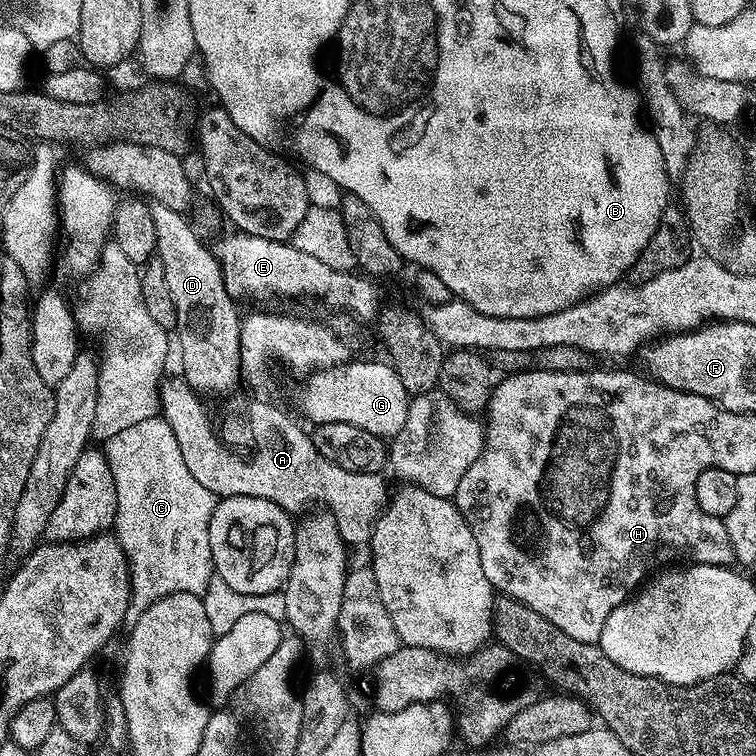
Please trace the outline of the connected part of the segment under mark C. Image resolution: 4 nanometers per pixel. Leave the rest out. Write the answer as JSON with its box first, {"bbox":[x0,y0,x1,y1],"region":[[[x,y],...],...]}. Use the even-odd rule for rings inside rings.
{"bbox":[102,422,218,614],"region":[[[149,422],[138,426],[129,426],[126,430],[120,431],[119,434],[114,434],[114,438],[103,441],[102,451],[104,457],[108,459],[110,474],[114,474],[114,490],[118,490],[118,510],[116,511],[114,535],[128,559],[128,573],[132,579],[131,611],[136,614],[145,612],[147,608],[154,606],[154,602],[179,592],[201,597],[207,588],[207,583],[214,575],[212,551],[210,550],[210,518],[216,509],[218,497],[210,490],[206,490],[206,486],[202,486],[194,478],[194,474],[190,474],[190,470],[186,470],[186,462],[182,462],[182,450],[178,450],[178,438],[174,438],[174,430],[170,430],[170,426],[163,422]]]}

